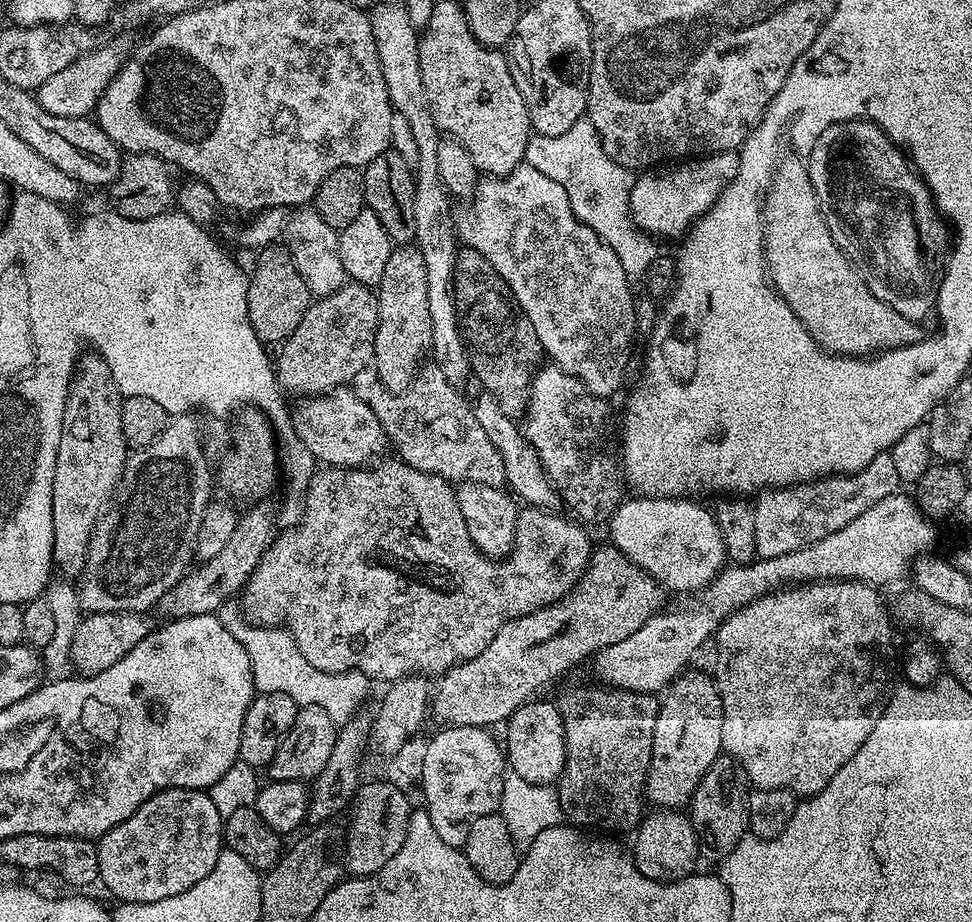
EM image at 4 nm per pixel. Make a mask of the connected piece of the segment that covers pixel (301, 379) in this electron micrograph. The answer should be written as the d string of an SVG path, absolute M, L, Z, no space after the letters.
M345 282L338 290L334 290L334 294L313 299L306 314L302 314L302 322L298 322L294 334L290 334L279 349L280 357L275 357L274 360L276 380L289 397L290 395L296 396L295 398L323 396L331 388L351 385L352 379L367 364L369 367L373 363L374 338L378 330L376 297L377 293L367 284Z

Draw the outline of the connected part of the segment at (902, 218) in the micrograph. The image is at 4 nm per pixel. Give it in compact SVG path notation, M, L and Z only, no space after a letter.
M841 120L818 134L818 142L807 153L806 163L822 218L836 245L864 277L872 296L907 320L921 322L928 315L931 317L936 310L940 277L948 263L950 228L904 153L876 124L868 120Z

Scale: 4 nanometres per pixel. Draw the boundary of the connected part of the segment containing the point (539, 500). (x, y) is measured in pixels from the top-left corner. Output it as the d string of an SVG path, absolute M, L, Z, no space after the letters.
M481 391L479 395L480 397L472 404L472 413L474 418L478 418L478 426L482 426L486 438L490 438L490 442L494 442L494 450L498 450L498 454L502 454L504 478L511 495L525 505L545 510L551 509L552 503L557 503L558 500L556 490L548 481L548 475L542 470L542 466L538 462L534 450L529 446L528 440L524 437L521 427L513 417L506 415L502 406L498 406L498 402L489 392Z

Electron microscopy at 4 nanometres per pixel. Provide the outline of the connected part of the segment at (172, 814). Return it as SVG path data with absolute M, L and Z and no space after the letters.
M168 788L156 792L130 816L125 824L160 824L160 874L148 882L122 886L122 902L145 904L185 893L216 865L224 849L224 821L209 793L195 788Z

